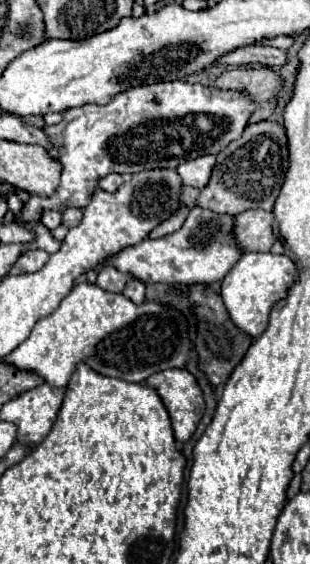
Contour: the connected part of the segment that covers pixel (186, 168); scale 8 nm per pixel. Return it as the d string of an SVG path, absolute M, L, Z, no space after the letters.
M201 155L197 159L181 163L177 167L177 173L181 175L183 185L191 185L191 187L203 189L209 183L213 165L215 165L215 155Z

